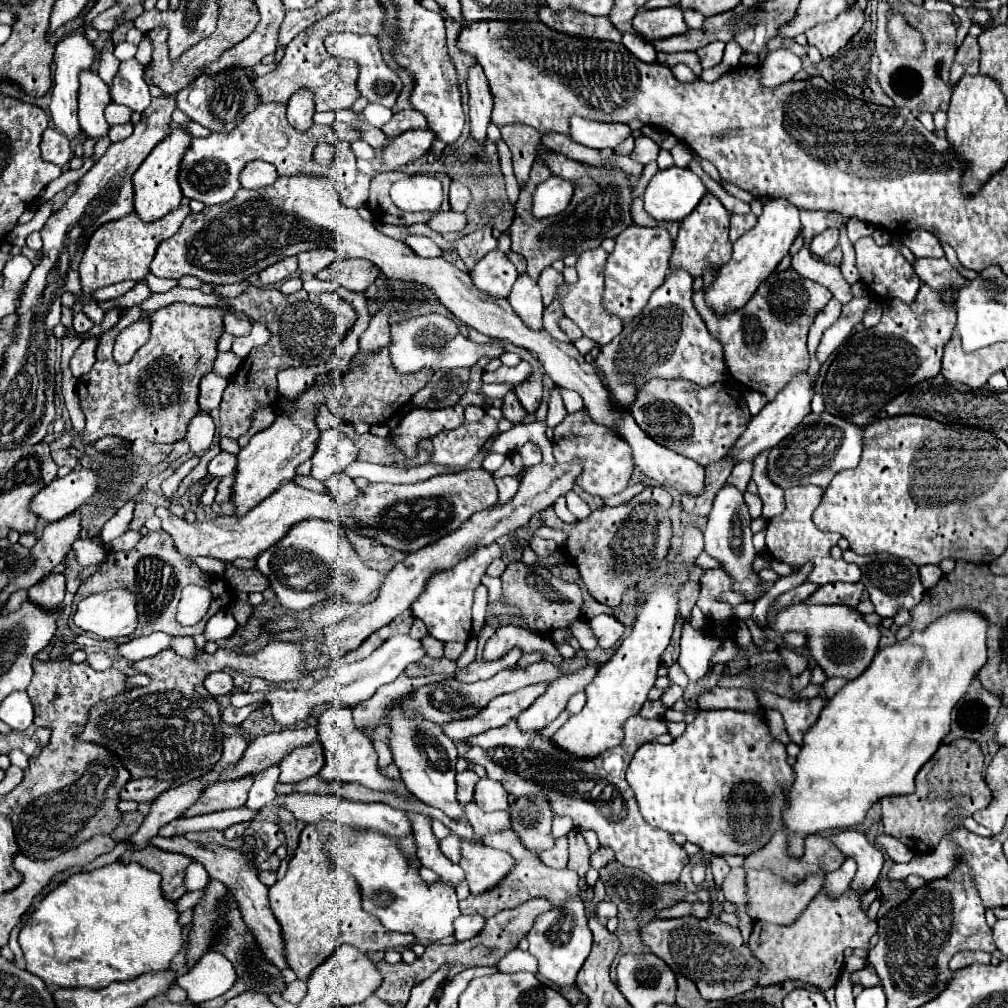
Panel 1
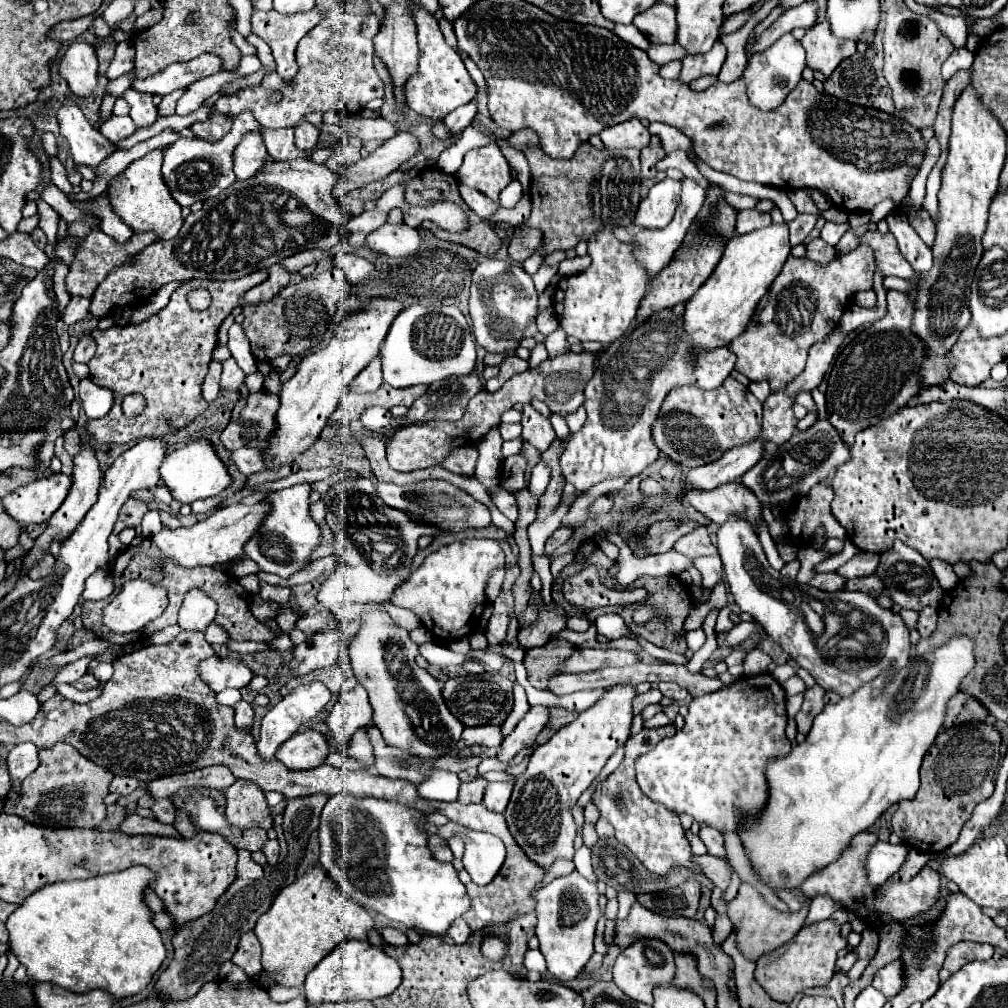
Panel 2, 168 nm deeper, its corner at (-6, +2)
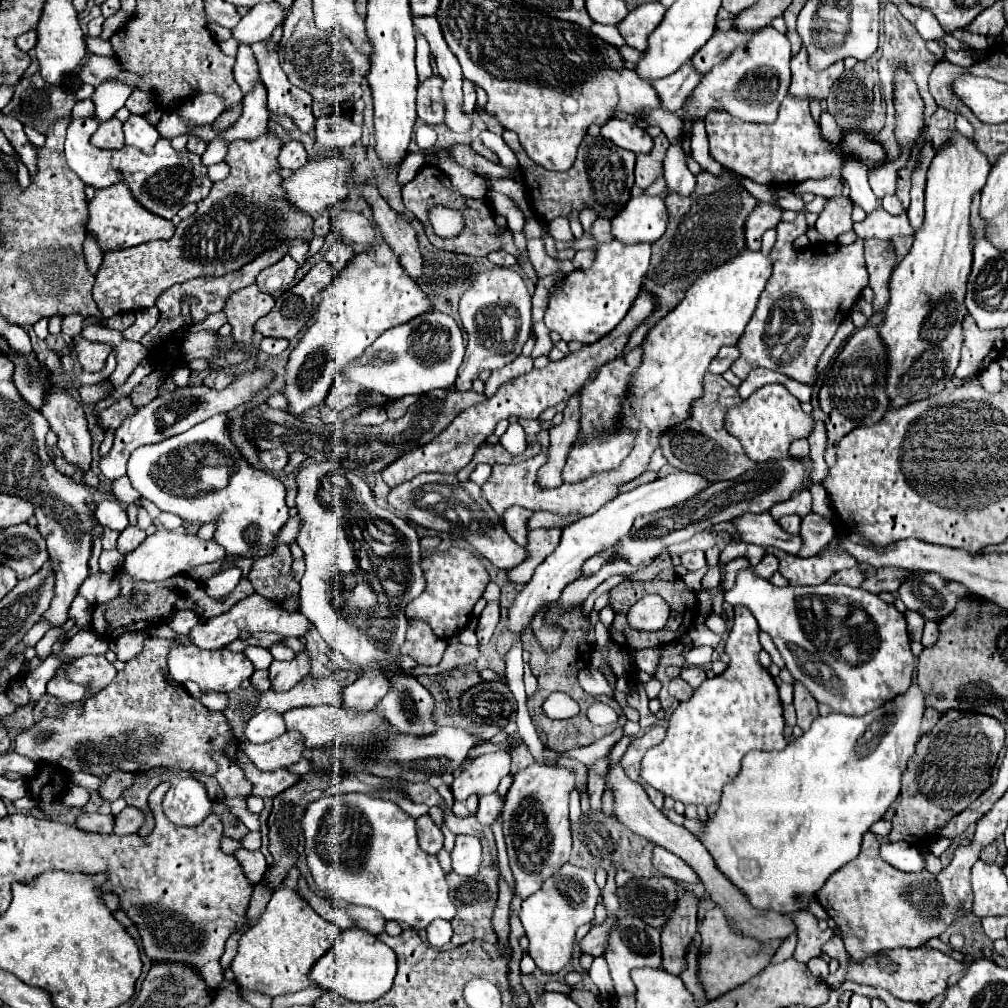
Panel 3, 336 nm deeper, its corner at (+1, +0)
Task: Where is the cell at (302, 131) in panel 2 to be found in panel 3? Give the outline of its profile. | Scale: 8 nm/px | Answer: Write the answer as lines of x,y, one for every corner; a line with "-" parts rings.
288,141
282,145
282,151
280,151
280,167
286,167
286,169
300,169
308,163
306,159
306,149
302,145
302,141

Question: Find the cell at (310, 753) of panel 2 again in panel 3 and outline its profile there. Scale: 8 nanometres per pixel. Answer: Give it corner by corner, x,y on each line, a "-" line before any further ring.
286,731
282,737
264,745
242,743
240,747
248,755
248,759
262,771
288,769
302,759
302,753
306,749
304,739
302,735
298,735
298,731

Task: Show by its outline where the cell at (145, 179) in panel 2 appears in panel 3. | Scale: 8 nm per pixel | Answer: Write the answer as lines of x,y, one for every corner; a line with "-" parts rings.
114,183
114,187
96,189
96,195
88,207
90,207
88,229
98,237
102,251
134,247
146,241
170,239
174,235
174,223
168,219
162,219
160,215
154,215
152,211
146,211
146,207
142,207
134,199
134,195
130,195
128,183

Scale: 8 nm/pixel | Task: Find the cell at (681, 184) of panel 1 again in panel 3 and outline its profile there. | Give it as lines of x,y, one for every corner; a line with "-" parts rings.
660,195
632,197
630,203
612,219
612,233
622,243
654,243
668,225
668,211

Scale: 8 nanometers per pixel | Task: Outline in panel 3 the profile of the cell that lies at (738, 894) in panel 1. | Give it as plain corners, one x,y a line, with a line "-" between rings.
654,847
654,861
652,863
662,875
666,875
666,877
670,877
674,881
688,883
688,885
700,883
698,875
694,873
692,867
688,867
686,861
682,861
680,857
676,857
674,853
670,853
670,851
662,849
662,847

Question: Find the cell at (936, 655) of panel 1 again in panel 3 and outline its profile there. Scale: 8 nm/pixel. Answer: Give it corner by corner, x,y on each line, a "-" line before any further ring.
914,681
906,693
896,695
894,699
882,703
878,709
862,715
862,717
850,717
844,713
830,713
826,717
818,717
814,719
812,727
808,731
802,733
802,737
798,737
796,741
792,741
790,745
786,745
786,749
782,751
750,751
744,759
742,759
742,769
738,773
738,777
728,783
724,787
722,793
722,801
720,807
714,815
714,819
706,821
706,831
704,835
700,835
700,841
706,845
706,849
710,851
710,855
716,861
716,867
736,885
740,887
748,897
750,903
758,909
772,909
778,913
790,913
790,911
802,911
806,905
806,899
812,899
818,891
818,887
824,885
824,881
838,871
844,863
852,861
858,853
860,853
860,841
862,835
870,829
870,825
874,825
878,819
882,819
882,815
886,813
886,809
896,801
900,789
902,789
902,775
906,771
908,759
914,755
914,747
920,739
920,725
924,719
924,711
926,711
926,693
924,689

